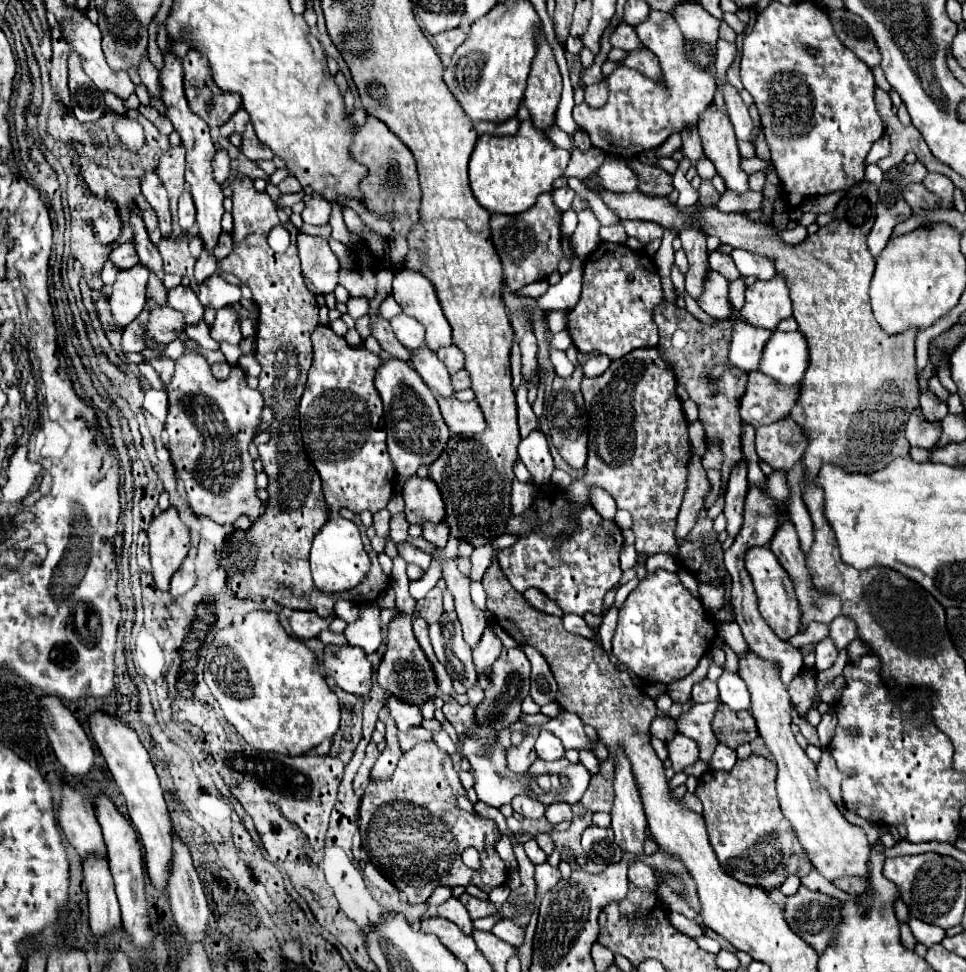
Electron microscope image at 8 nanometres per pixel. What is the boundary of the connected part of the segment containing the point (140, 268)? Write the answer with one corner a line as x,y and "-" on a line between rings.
143,264
119,272
113,284
113,294
109,296
111,312
117,326
127,326
143,310
147,280
149,280
149,268

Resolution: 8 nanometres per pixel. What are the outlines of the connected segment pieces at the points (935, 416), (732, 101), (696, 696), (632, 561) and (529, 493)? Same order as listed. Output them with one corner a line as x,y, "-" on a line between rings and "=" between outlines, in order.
923,392
919,396
919,406
921,406
921,412
925,418
929,420
943,420
949,412
947,412
947,404
945,402
939,402
933,394
929,392
=
727,84
727,88
725,88
725,106
727,106
727,112
729,112
737,138
749,140
751,132
753,132
753,122
751,122
751,116
747,112
747,106
743,104
739,92
731,84
=
703,678
701,682
697,682
693,686
693,692
691,692
691,700
693,702
713,702
719,698
719,690
717,690
717,684
709,678
=
625,546
621,550
621,570
629,570
637,564
637,551
635,546
=
515,480
511,486
511,512
515,516
525,514
525,510
529,510
529,506
535,498
535,492
537,492
537,488
533,484
525,484
525,482

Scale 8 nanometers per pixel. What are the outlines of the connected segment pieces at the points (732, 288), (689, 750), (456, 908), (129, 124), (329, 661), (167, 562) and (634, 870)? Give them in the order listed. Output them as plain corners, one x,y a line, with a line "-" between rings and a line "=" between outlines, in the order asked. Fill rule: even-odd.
737,278
737,280
729,282
729,300
731,300
733,310
741,310
743,308
743,292
745,292
743,278
=
677,734
667,744
667,750
669,750
669,760
671,760
675,772
681,772
685,766
691,766
691,764
695,764
699,760
697,742
687,738
687,736
683,736
683,734
=
451,898
451,900
447,900
445,904
441,904
441,906
437,908
437,914
443,916
443,918
447,918
447,920
451,920
451,922
455,922
455,924
461,928
463,934
471,936
471,932
473,932
473,922
471,922
471,918
469,918
469,914
467,914
467,908
465,908
457,898
=
127,118
117,120
117,122
115,122
115,132
119,134
121,142
123,142
129,150
133,150
133,152
137,152
137,150
143,146
143,142
145,142
143,126
141,126
137,120
127,120
=
327,646
323,666
345,692
365,696
371,690
373,666
361,648
=
169,506
165,512
161,512
159,516
155,516
147,528
147,536
149,536
149,554
151,554
151,564
153,564
153,576
155,576
155,584
161,590
169,590
169,580
173,576
173,572
181,566
181,562
185,560
187,552
189,552
189,528
181,522
179,512
=
635,862
635,864
629,866
629,880
635,886
643,888
643,890
655,890
657,888
657,880
653,876
653,870
649,866
637,866
637,864
639,862

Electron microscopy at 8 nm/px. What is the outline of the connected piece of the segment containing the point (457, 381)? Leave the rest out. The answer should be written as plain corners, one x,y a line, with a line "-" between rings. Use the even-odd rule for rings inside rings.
459,370
457,374
453,374
453,376
451,376
451,382
453,382
455,392
465,390
465,388
471,388
471,378
469,378
467,370

